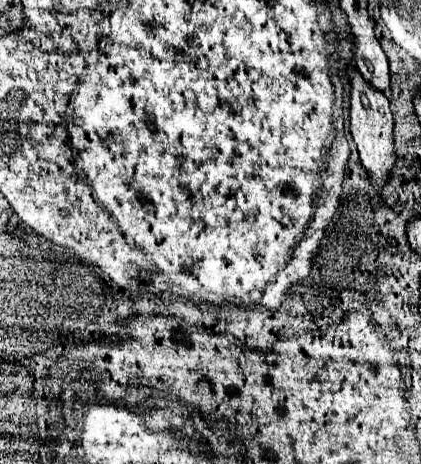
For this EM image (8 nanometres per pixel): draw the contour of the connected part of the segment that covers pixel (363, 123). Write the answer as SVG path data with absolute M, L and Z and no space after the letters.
M347 65L347 75L349 75L349 83L351 83L351 109L349 109L351 121L359 121L357 125L351 127L351 135L359 149L363 167L369 171L373 185L379 189L389 179L389 171L395 163L393 137L391 137L393 135L393 115L389 109L389 99L381 91L377 91L371 83L367 83L361 77L361 73L355 71L353 65Z

